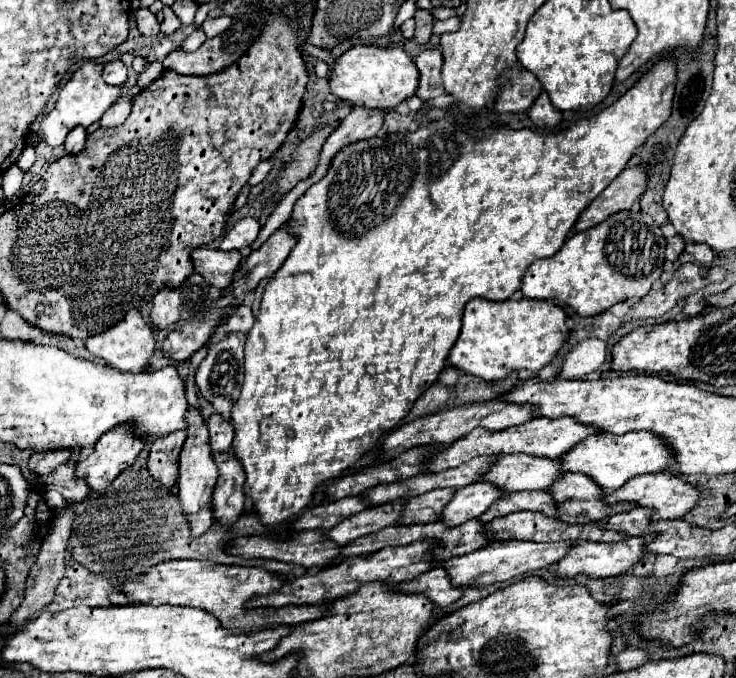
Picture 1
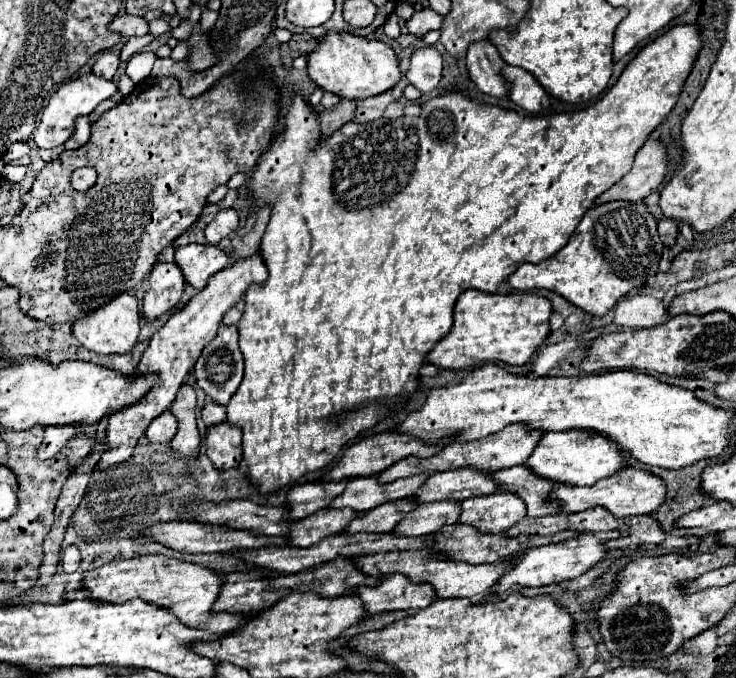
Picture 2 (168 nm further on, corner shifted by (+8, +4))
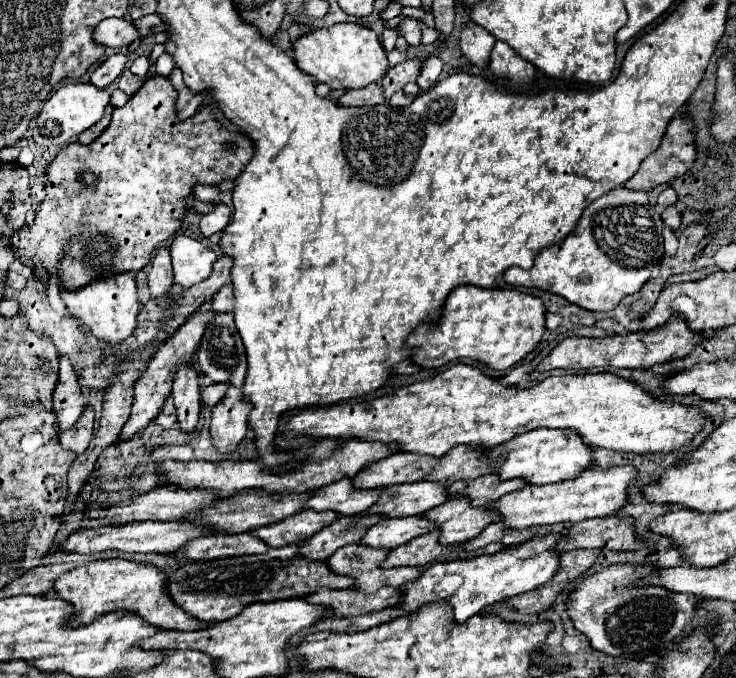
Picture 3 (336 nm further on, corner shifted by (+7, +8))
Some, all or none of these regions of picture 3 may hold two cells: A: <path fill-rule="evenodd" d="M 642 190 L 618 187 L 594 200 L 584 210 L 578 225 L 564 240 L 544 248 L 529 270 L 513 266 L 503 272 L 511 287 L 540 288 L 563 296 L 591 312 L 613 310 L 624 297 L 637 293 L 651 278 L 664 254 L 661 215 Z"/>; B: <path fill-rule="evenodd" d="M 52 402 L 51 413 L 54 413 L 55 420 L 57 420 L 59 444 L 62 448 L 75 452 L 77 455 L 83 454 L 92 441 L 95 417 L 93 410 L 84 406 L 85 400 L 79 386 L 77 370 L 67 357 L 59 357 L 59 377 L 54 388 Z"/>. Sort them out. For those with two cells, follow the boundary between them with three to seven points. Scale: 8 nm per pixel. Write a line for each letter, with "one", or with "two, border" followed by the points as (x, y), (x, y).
A: one
B: two, border (85, 407), (71, 427), (59, 432)

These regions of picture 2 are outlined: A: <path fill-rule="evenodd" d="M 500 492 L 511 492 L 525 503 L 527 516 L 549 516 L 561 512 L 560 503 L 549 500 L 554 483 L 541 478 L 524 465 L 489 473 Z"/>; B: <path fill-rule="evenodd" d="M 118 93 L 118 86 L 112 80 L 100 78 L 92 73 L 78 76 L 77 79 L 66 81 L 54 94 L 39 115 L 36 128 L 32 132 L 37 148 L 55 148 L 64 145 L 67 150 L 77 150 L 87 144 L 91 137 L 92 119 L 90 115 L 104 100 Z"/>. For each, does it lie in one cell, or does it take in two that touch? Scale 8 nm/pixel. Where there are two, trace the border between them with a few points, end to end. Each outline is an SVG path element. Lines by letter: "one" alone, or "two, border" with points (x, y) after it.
A: one
B: two, border (89, 115), (81, 115), (75, 121), (74, 131), (64, 142), (64, 145)

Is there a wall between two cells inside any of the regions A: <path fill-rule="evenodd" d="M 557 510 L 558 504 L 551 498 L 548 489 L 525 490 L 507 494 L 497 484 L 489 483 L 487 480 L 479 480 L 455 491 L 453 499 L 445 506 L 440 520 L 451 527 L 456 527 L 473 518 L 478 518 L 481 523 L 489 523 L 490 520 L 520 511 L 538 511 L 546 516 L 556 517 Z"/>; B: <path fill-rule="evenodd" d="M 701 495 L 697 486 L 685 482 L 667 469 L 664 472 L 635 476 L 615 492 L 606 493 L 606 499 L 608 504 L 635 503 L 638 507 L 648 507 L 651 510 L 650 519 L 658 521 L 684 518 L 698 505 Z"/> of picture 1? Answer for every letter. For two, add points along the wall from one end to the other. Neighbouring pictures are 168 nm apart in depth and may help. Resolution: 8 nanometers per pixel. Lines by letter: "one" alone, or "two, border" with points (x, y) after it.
A: two, border (506, 494), (489, 507), (478, 519)
B: one

